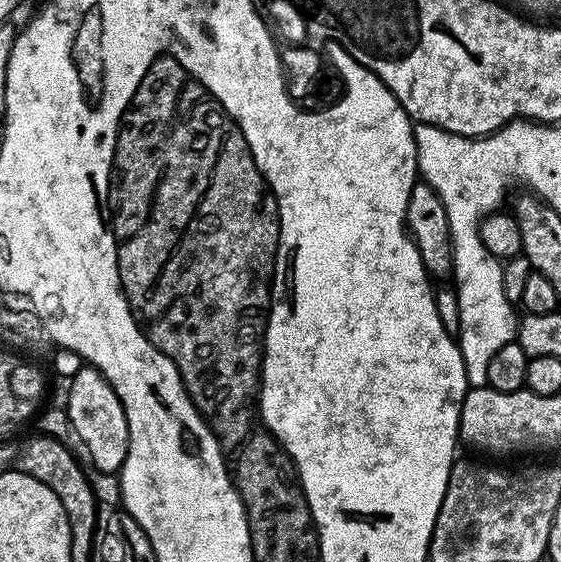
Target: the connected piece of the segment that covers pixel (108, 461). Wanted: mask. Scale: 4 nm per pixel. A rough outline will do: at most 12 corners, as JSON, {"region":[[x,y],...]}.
{"region":[[96,368],[70,377],[65,411],[86,463],[118,473],[127,415]]}

